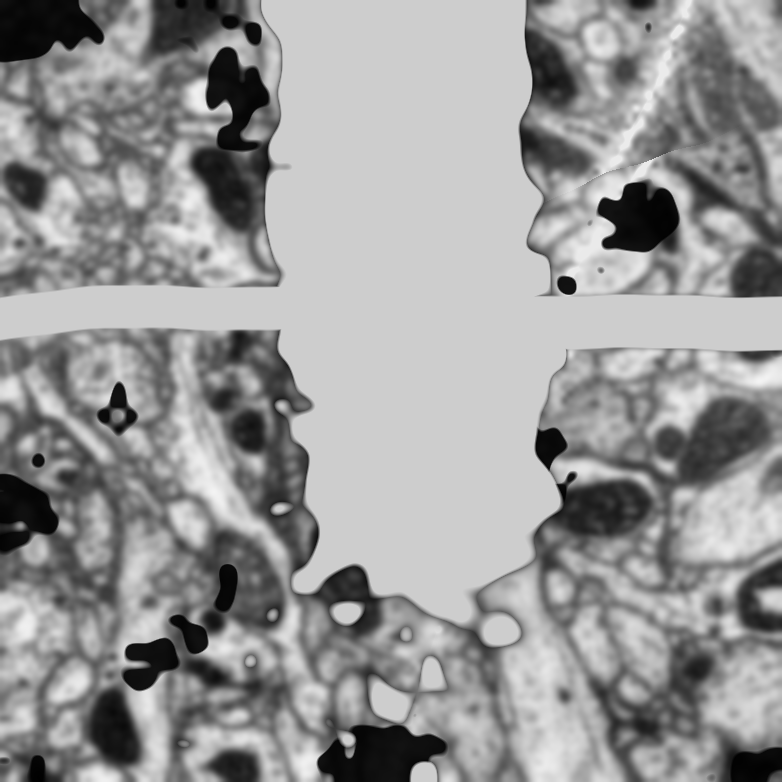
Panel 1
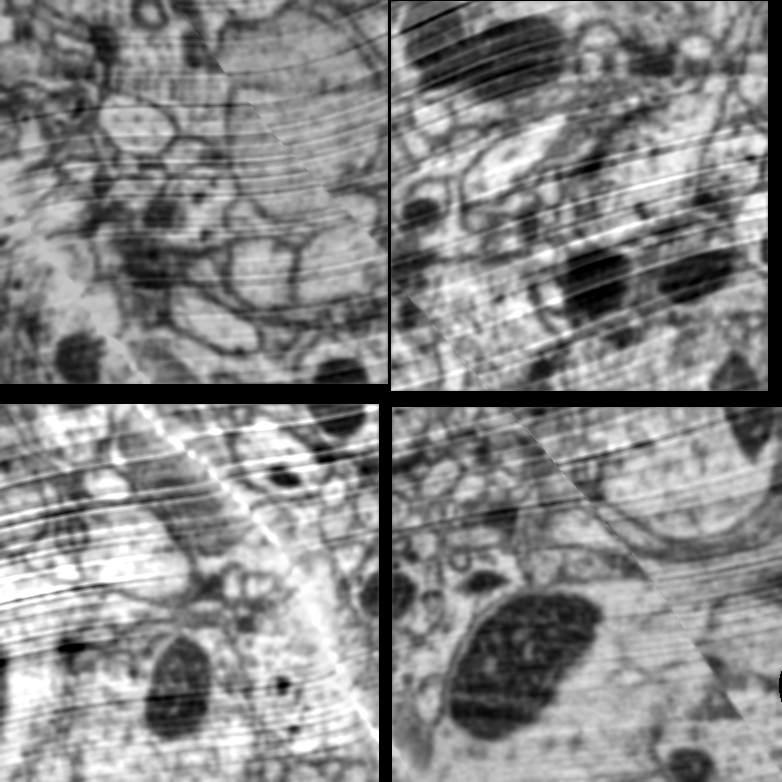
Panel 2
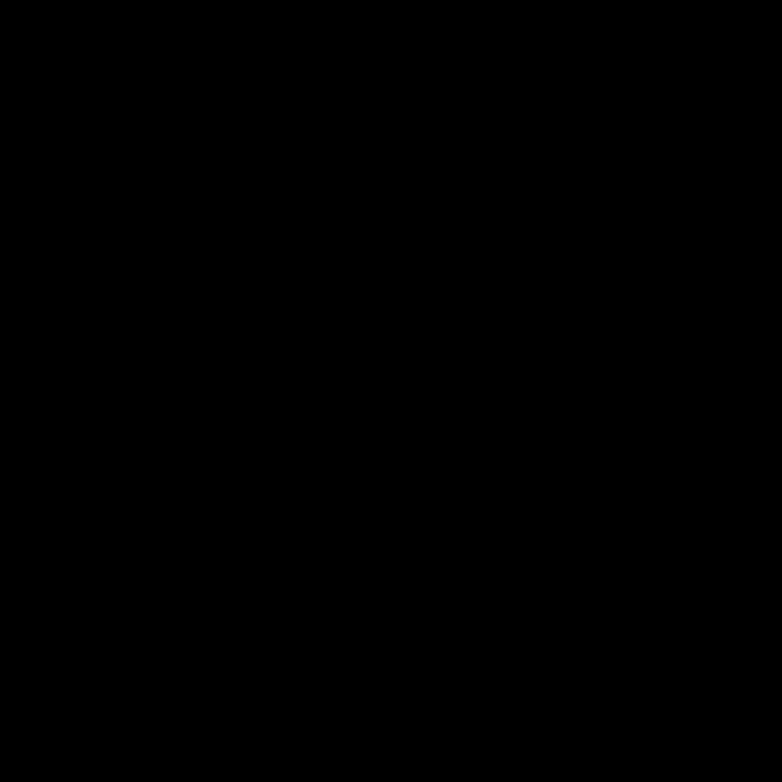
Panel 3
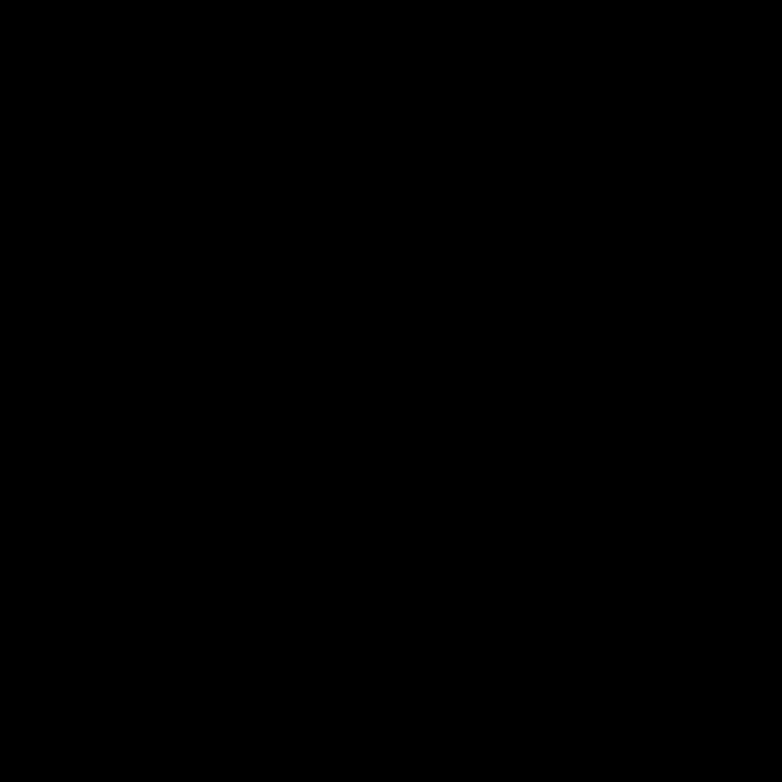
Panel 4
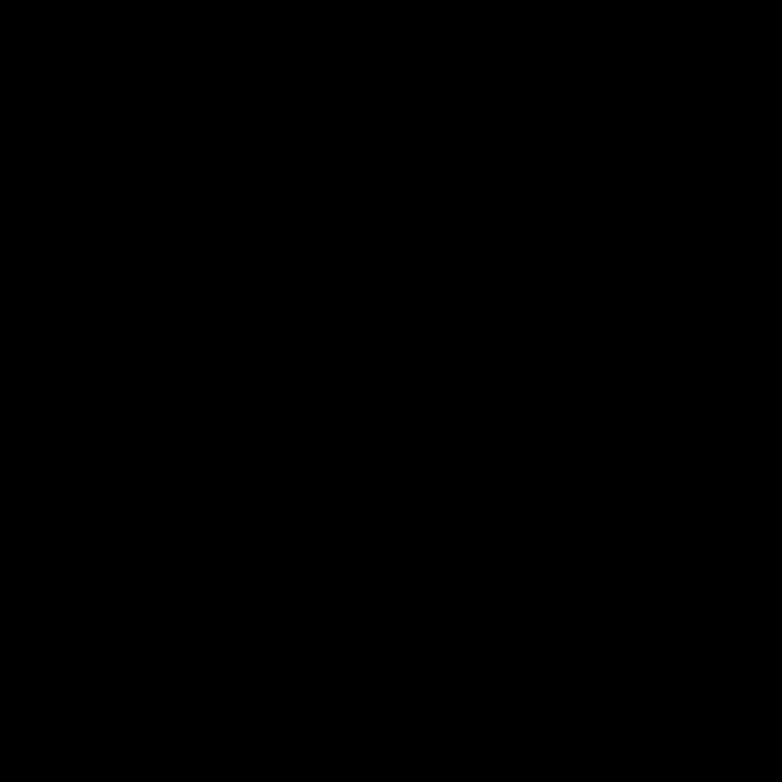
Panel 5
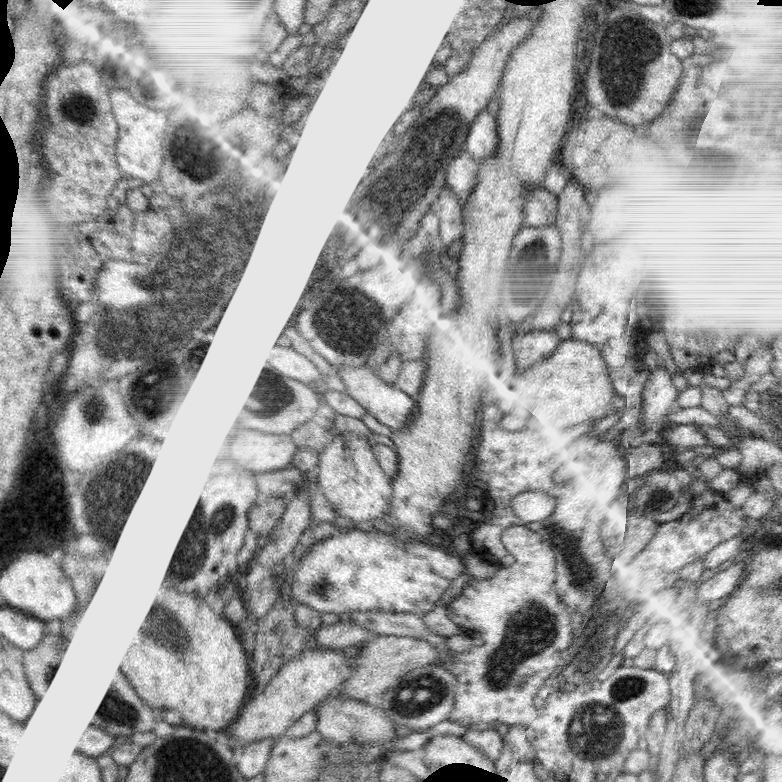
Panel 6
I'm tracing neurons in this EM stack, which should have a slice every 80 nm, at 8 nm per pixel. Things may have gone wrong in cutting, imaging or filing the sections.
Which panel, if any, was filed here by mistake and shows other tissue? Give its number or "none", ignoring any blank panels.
2

